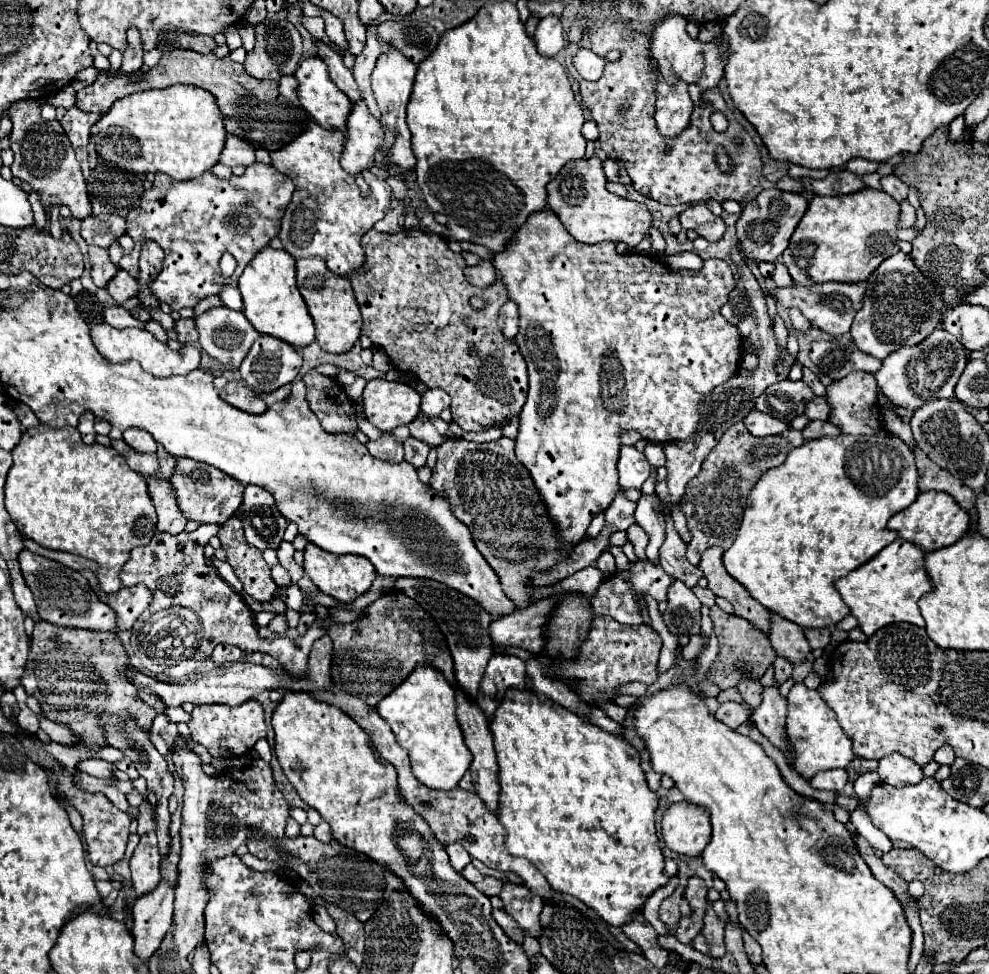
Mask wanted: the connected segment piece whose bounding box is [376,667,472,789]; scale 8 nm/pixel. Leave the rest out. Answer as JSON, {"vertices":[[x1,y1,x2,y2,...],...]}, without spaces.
{"vertices":[[418,667,400,687,396,687,376,711,392,727,398,743,408,751,414,777,426,787,434,789,454,789,458,781,468,771,472,759,464,743,462,731,456,723,456,701,454,689,434,667]]}

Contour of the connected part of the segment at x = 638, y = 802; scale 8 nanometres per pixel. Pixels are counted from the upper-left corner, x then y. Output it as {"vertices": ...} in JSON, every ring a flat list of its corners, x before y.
{"vertices":[[510,689,506,691,506,697,500,701,498,709,494,711,494,719,490,721,490,731,494,737,494,749,496,749,496,759,498,759,498,781,500,781,500,807,498,807,498,819,506,829,506,851,510,851,516,857,524,857,536,865,536,869,548,879,550,887,574,895,576,899,584,901,588,907,596,909,598,915,614,927,620,927,630,919,630,913,636,909,642,909,646,899,666,883,664,877,664,855,658,845,656,837,656,805,658,805,658,795,648,789,644,771,640,769,640,757,638,751,620,735,612,735,602,731,600,727,592,725,590,721,578,717,576,713,568,711,566,707,558,705,556,701,540,701,540,697,534,691,520,691,520,689]]}

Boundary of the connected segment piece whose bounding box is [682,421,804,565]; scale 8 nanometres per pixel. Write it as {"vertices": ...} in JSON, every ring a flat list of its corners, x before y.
{"vertices":[[742,421,734,423,724,433,718,445,704,459,700,473,686,485,686,495,682,497,682,509,688,521,688,531,692,535,692,541,686,547,686,557,692,565,700,563,700,555,708,547,718,545,722,549,728,549,734,543,750,489,756,485,764,471,782,465,786,455,802,443,802,433,794,429,788,429,780,435,754,437]]}

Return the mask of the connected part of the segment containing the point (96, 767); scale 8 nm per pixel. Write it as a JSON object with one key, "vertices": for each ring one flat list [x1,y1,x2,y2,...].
{"vertices":[[87,759,76,765,76,770,88,773,89,775,106,779,113,777,115,763,99,759]]}

